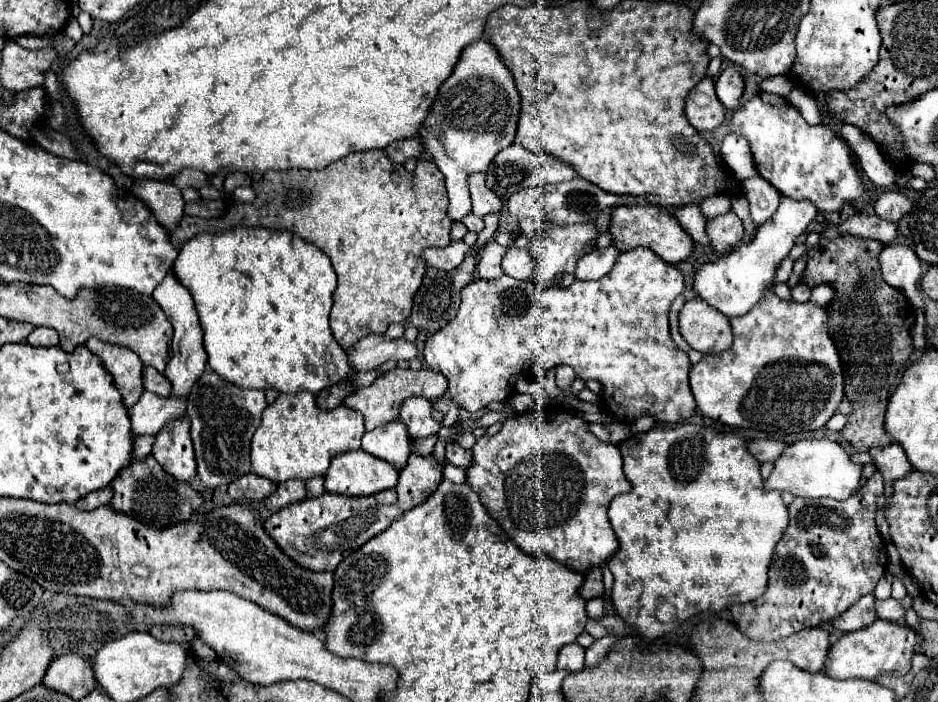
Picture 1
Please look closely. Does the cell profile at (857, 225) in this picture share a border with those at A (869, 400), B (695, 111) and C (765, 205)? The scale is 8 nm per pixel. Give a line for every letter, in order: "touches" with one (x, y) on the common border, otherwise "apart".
A: touches (864, 236)
B: apart
C: apart

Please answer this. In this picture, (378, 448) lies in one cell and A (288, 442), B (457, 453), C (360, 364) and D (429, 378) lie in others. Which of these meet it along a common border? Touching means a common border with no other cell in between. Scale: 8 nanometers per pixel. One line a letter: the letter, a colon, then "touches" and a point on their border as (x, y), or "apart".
A: touches (361, 439)
B: apart
C: apart
D: touches (382, 424)

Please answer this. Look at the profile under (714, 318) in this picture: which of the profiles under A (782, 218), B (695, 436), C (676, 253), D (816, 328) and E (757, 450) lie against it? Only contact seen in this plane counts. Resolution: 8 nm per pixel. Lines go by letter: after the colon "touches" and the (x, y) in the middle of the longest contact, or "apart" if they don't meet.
A: touches (713, 307)
B: apart
C: apart
D: touches (730, 345)
E: apart

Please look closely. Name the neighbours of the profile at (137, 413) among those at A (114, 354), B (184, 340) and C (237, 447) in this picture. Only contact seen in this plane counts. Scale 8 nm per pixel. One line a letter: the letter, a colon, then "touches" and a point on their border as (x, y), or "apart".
A: touches (137, 400)
B: touches (179, 396)
C: touches (186, 406)

